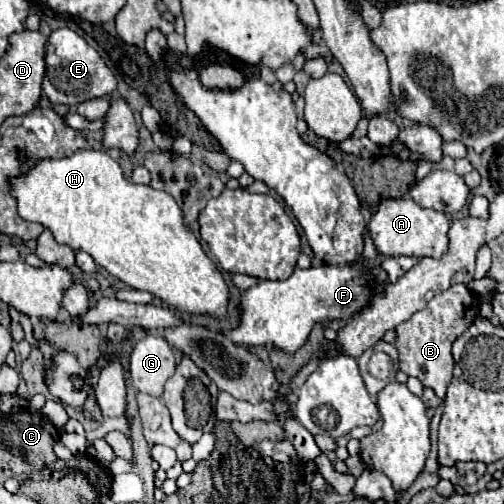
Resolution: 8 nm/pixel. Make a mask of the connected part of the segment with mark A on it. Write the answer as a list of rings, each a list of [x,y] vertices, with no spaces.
[[[411,196],[399,198],[399,200],[381,200],[377,212],[371,216],[369,224],[367,224],[369,236],[373,238],[373,244],[377,248],[379,254],[383,256],[417,256],[417,258],[425,258],[425,256],[441,256],[441,252],[445,252],[449,238],[447,238],[447,230],[449,230],[449,220],[445,218],[443,212],[437,210],[427,210],[421,208]]]

